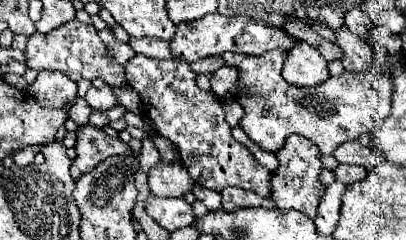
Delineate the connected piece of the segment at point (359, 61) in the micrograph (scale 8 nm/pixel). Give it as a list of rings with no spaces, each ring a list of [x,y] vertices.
[[[346,26],[334,30],[334,34],[338,38],[338,48],[344,54],[344,58],[342,58],[344,70],[350,70],[350,72],[366,72],[366,70],[370,70],[372,48],[362,38],[358,38],[350,30],[346,30]]]

